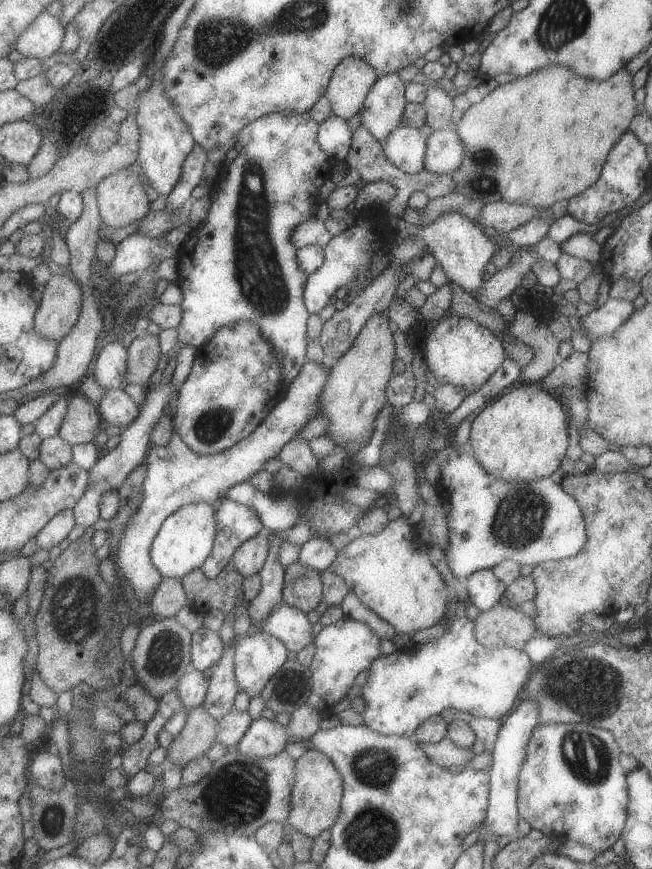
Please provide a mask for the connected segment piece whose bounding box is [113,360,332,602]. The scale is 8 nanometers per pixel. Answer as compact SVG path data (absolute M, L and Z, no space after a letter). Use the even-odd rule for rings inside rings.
M308 361L308 364L304 366L304 370L300 373L299 378L296 378L291 389L287 393L287 397L276 407L276 410L272 412L270 416L262 423L262 426L246 440L243 440L240 444L215 455L201 455L200 453L192 450L186 440L184 440L182 434L178 432L178 426L176 425L176 431L172 438L172 442L166 446L154 445L151 449L151 453L147 458L147 464L149 468L148 480L146 480L146 496L142 503L142 508L136 516L132 516L130 520L130 526L128 526L128 532L126 536L122 538L120 542L120 548L116 552L116 558L113 559L117 566L120 566L120 570L124 572L124 576L128 578L128 582L132 584L134 592L136 592L136 598L146 602L150 598L156 596L158 588L162 586L164 582L163 572L154 563L152 556L153 546L156 537L160 534L162 527L166 524L166 520L178 512L180 508L188 504L208 502L214 504L217 500L226 499L226 492L230 492L233 486L236 484L244 483L252 480L258 472L264 472L266 464L272 458L280 457L284 448L295 438L300 436L300 432L310 420L322 413L322 392L330 380L330 374L332 374L332 366L326 366L326 364L320 364L320 362Z

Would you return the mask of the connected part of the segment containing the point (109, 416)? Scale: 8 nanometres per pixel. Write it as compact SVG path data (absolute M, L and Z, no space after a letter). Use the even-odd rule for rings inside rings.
M119 388L109 390L99 409L105 425L118 426L123 432L140 418L143 408L126 392L126 389Z

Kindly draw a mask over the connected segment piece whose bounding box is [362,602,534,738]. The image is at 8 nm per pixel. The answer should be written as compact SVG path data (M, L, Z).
M461 602L456 608L454 618L446 618L450 628L441 638L413 647L416 652L380 656L372 665L370 682L364 685L362 694L368 702L368 710L362 714L372 730L386 736L398 734L415 738L426 720L448 708L501 720L521 703L534 670L528 651L511 646L486 648L478 638L475 620L468 618L468 606Z

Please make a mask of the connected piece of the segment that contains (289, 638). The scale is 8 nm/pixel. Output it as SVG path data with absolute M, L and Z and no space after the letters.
M280 604L276 612L262 624L264 633L278 636L284 640L292 652L302 652L314 646L317 635L315 624L312 624L307 612L291 604Z

